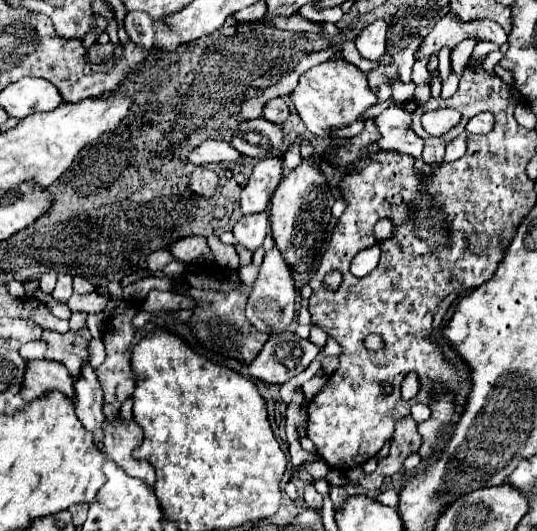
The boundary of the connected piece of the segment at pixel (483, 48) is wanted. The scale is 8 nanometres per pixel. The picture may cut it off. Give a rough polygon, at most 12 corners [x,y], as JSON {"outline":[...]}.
{"outline":[[488,41],[478,42],[471,59],[479,60],[486,54],[499,50],[499,46]]}

